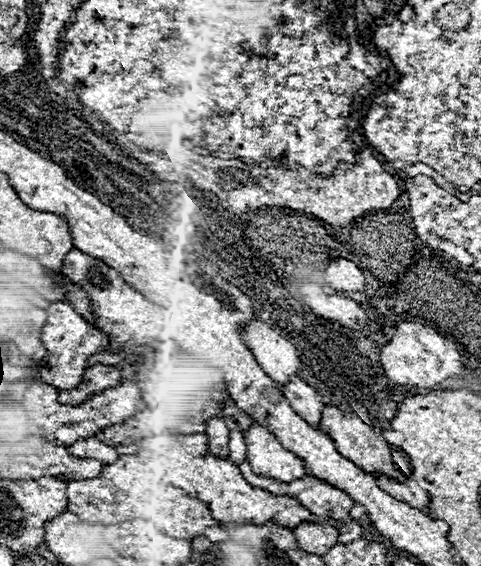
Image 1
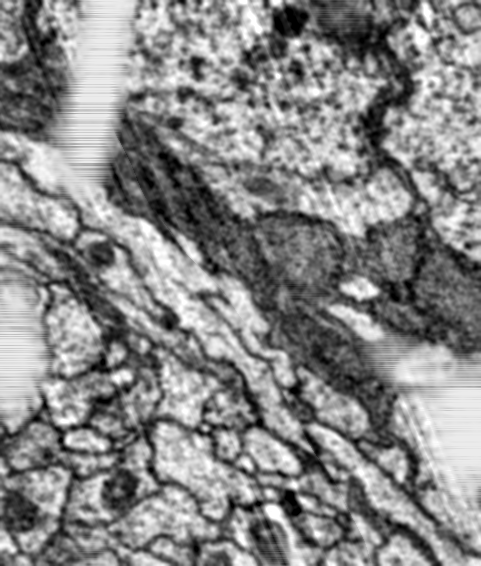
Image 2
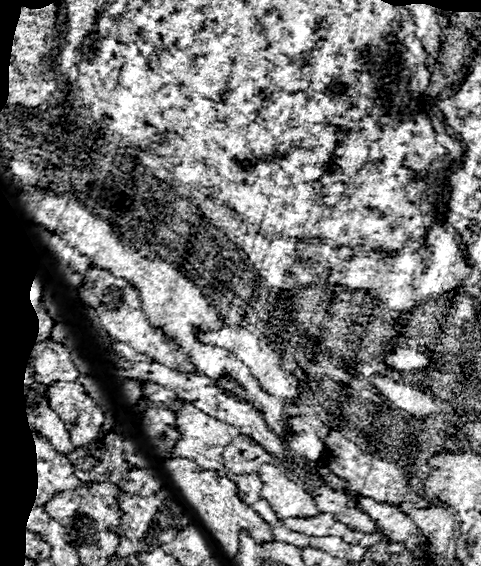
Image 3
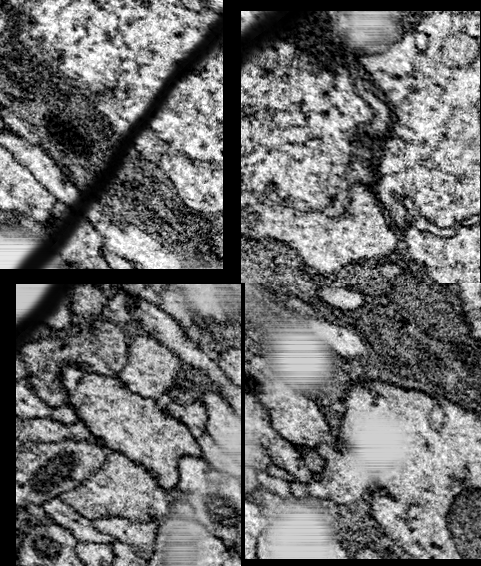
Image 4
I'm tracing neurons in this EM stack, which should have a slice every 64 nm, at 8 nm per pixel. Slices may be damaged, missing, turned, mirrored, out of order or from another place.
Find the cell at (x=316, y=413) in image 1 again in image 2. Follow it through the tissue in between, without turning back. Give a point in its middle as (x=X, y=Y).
(x=282, y=366)

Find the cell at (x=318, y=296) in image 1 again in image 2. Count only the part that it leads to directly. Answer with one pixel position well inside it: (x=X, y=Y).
(x=365, y=325)

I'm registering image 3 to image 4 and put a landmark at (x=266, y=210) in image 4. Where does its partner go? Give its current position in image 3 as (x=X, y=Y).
(x=343, y=261)

